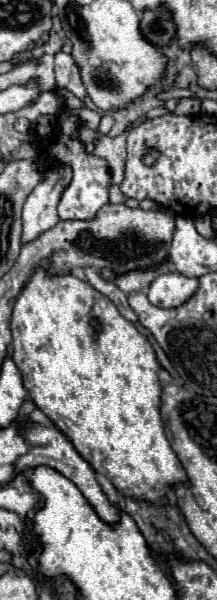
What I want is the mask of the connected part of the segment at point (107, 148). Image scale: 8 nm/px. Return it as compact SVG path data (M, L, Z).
M82 126L80 128L80 138L84 142L92 142L92 140L98 140L96 148L94 148L93 154L98 158L104 158L112 170L112 182L114 184L120 184L122 178L124 178L124 160L126 160L126 132L122 132L120 136L116 138L110 138L106 134L94 134L90 128Z

